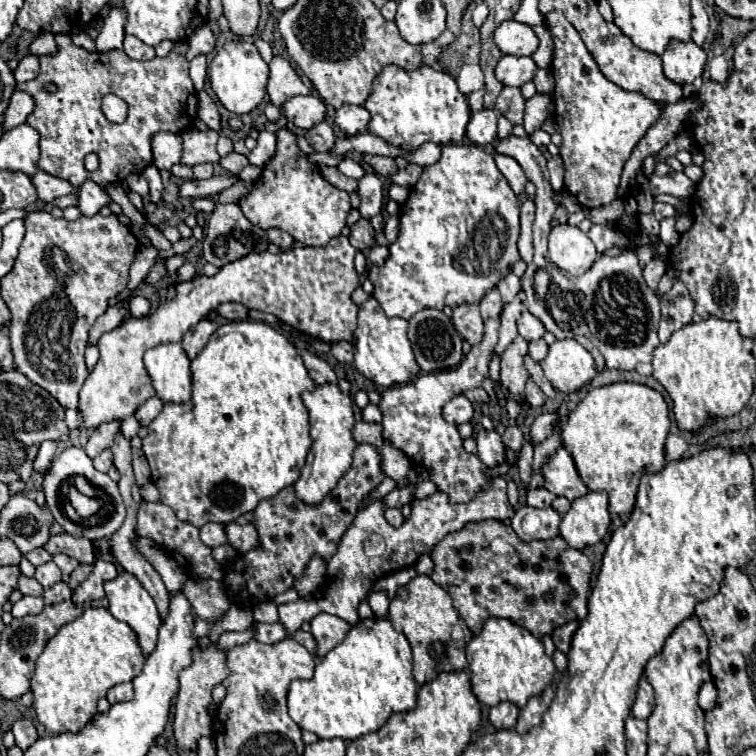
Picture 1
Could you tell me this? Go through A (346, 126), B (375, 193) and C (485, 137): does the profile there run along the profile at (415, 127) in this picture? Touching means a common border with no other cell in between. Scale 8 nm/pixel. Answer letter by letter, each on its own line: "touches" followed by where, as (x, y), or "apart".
A: touches (369, 115)
B: apart
C: touches (465, 126)

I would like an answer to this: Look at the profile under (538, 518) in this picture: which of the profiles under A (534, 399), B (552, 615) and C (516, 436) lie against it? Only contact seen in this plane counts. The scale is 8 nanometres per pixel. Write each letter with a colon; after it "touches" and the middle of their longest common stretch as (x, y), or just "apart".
A: apart
B: touches (532, 539)
C: apart

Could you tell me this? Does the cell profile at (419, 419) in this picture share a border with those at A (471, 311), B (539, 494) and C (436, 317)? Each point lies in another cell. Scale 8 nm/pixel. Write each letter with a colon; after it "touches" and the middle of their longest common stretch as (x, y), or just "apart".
A: touches (482, 337)
B: apart
C: touches (443, 369)

